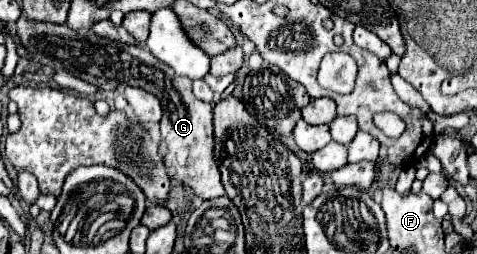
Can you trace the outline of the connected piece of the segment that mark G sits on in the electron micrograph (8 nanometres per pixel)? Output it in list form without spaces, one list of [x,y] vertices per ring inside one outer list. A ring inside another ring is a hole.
[[[24,17],[16,21],[16,33],[26,51],[30,53],[30,57],[40,65],[48,65],[52,69],[64,67],[74,77],[92,83],[104,91],[130,85],[154,93],[164,107],[162,141],[168,147],[164,161],[168,167],[174,167],[174,179],[190,187],[194,195],[204,201],[224,195],[224,187],[220,183],[220,171],[212,153],[214,151],[212,107],[194,97],[192,81],[188,81],[188,77],[178,77],[146,47],[110,41],[106,37],[92,33],[90,29],[72,31],[68,25],[42,23]]]

